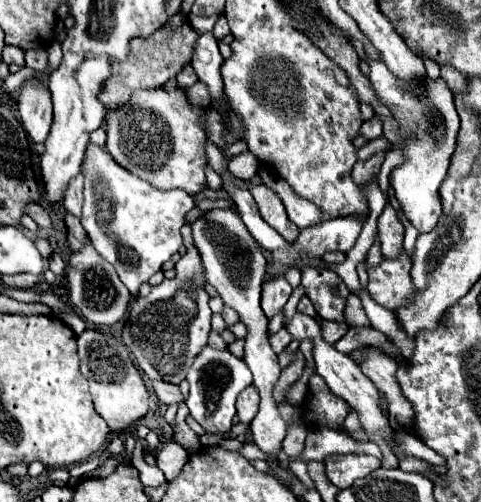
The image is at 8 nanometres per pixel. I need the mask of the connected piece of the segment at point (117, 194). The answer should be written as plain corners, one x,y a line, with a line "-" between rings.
95,144
87,146
83,176
85,204
81,224
95,250
115,266
121,282
135,296
139,286
159,272
183,246
179,230
185,224
185,214
195,206
195,200
183,190
159,192
157,188
151,188
151,184
121,168
107,150

